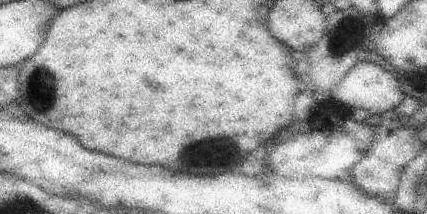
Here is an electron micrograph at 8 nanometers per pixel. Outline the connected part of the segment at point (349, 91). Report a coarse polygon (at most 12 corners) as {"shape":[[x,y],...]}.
{"shape":[[357,61],[331,93],[382,117],[405,97],[397,76]]}

